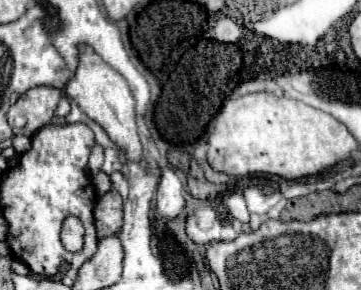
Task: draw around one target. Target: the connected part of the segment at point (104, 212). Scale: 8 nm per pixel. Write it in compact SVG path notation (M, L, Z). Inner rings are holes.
M107 192L95 204L95 228L97 236L117 234L123 226L123 202L117 192Z

